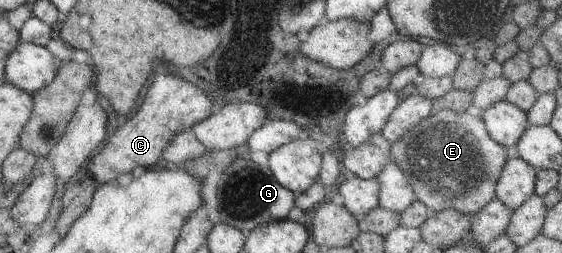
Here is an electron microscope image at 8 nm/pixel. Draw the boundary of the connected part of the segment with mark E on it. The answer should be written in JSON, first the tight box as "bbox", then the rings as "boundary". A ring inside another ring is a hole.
{"bbox":[389,109,512,215],"boundary":[[[440,109],[422,118],[411,126],[400,138],[389,146],[390,163],[394,163],[407,178],[414,191],[414,198],[420,201],[431,212],[442,209],[454,209],[465,215],[477,213],[487,202],[495,198],[495,184],[501,168],[510,158],[512,152],[494,142],[484,130],[483,120],[466,111]]]}

